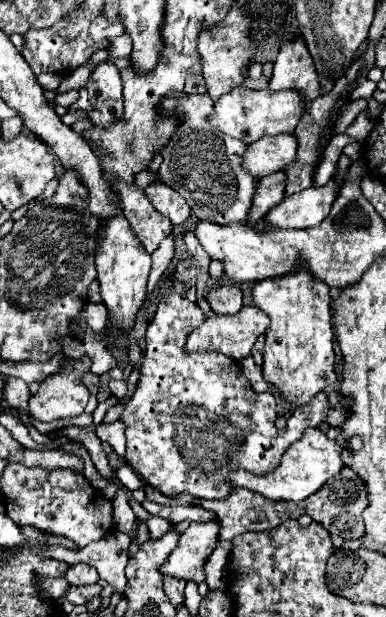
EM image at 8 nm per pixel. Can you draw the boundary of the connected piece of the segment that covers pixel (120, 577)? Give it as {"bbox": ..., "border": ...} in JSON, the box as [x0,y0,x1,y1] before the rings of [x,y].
{"bbox":[38,530,132,592],"border":[[[112,530],[104,540],[92,542],[90,546],[84,546],[82,550],[68,550],[64,546],[42,546],[38,550],[38,556],[44,558],[54,558],[54,560],[64,560],[66,564],[76,564],[76,562],[88,562],[94,566],[108,584],[116,588],[116,592],[124,592],[126,588],[126,576],[124,568],[128,562],[128,546],[130,546],[132,536],[120,530]]]}

